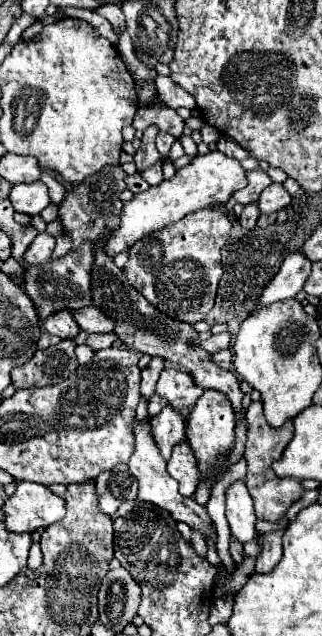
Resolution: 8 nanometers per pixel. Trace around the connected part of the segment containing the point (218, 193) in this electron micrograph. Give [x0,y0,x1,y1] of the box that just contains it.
[104,151,248,259]

